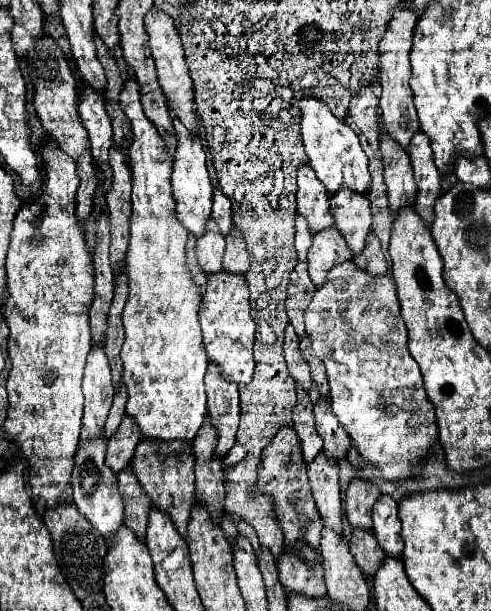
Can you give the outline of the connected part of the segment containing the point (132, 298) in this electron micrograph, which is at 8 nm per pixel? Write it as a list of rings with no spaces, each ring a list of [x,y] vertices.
[[[135,80],[125,82],[121,92],[121,108],[131,120],[133,134],[135,134],[129,152],[131,178],[133,178],[133,192],[131,192],[133,212],[131,212],[131,240],[125,256],[129,298],[123,310],[125,344],[121,348],[123,384],[127,388],[127,416],[135,420],[135,424],[141,430],[141,436],[147,440],[181,440],[185,444],[191,444],[207,416],[203,376],[207,372],[209,360],[203,350],[203,338],[201,338],[201,328],[197,318],[201,296],[197,286],[191,282],[189,270],[185,266],[185,244],[189,232],[175,216],[175,200],[169,184],[173,158],[167,154],[157,128],[143,114],[139,88]]]

